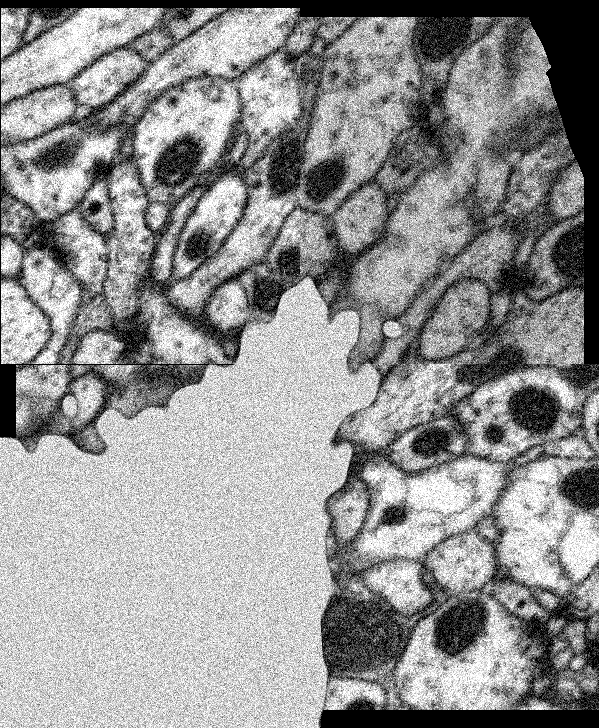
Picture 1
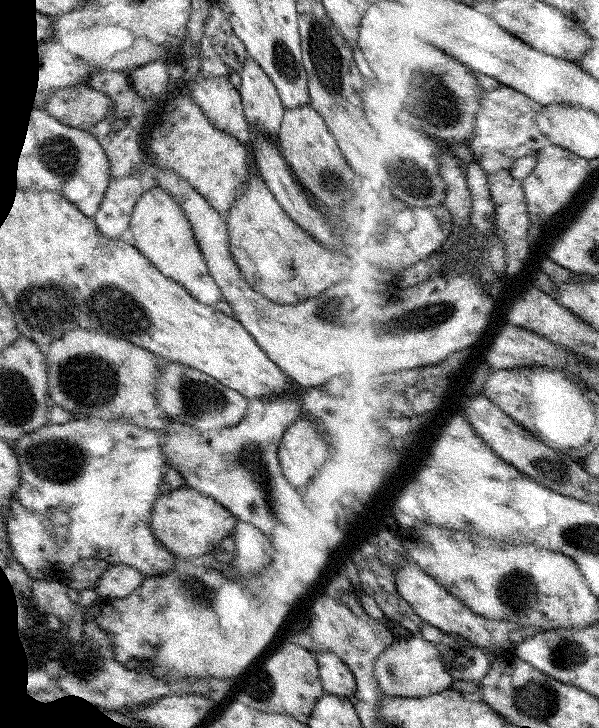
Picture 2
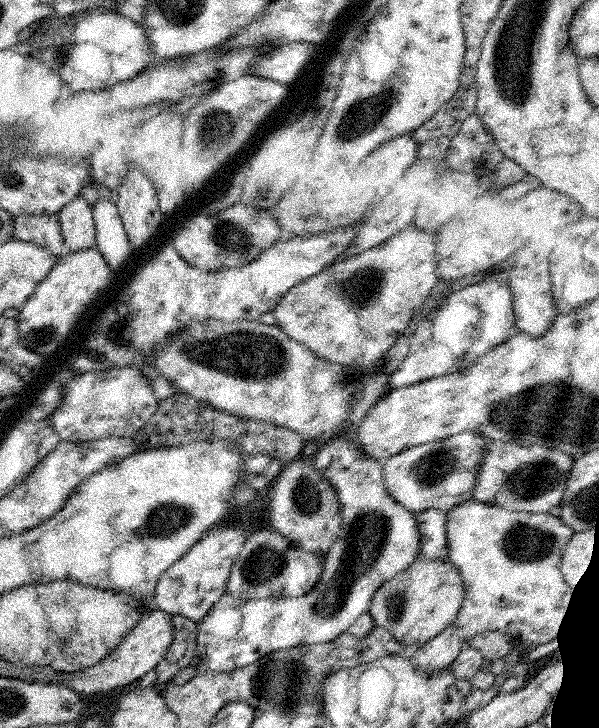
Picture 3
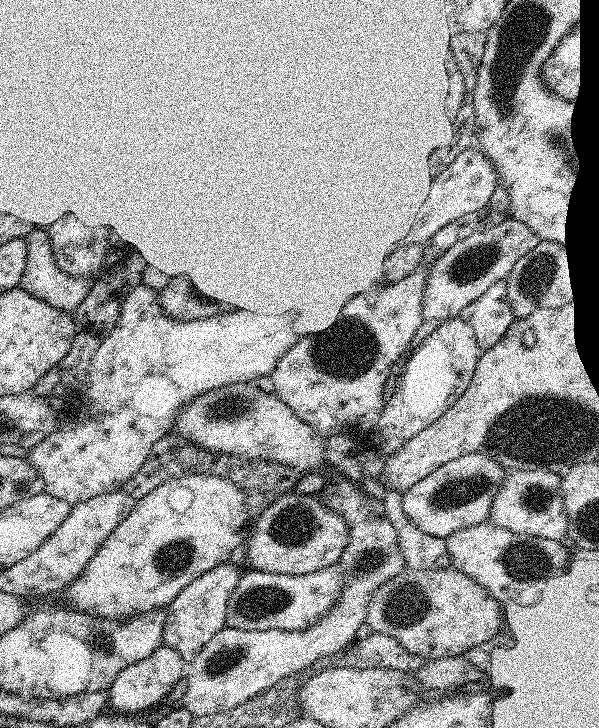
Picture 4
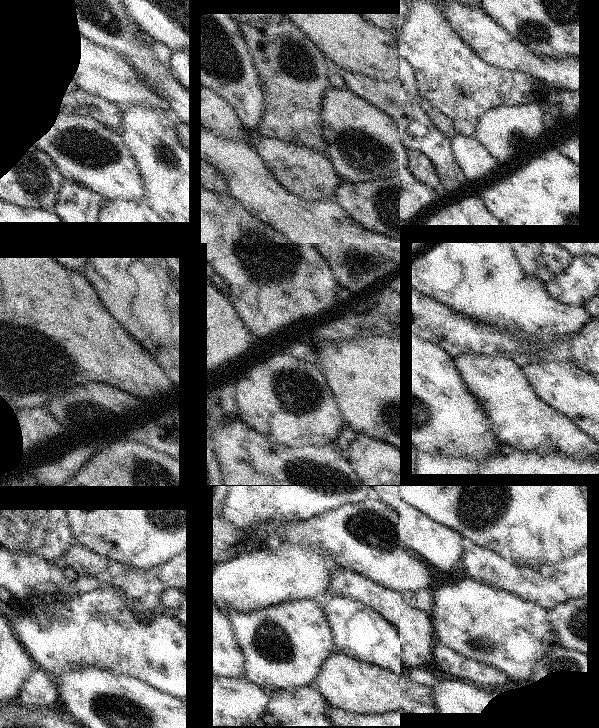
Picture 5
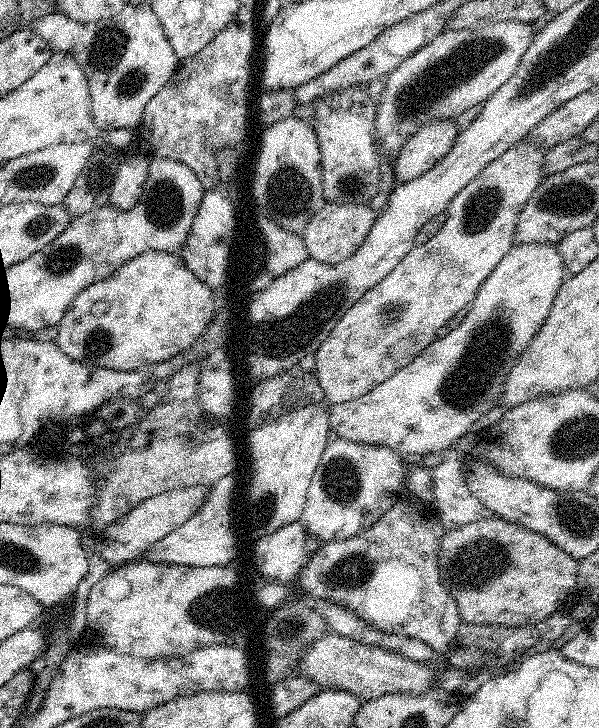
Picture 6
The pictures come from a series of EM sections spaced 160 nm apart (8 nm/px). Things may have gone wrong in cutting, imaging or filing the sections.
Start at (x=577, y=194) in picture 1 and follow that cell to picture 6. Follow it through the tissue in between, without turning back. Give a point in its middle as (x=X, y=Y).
(x=567, y=201)

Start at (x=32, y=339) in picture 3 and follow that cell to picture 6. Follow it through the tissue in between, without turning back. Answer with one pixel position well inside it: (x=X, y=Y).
(x=155, y=309)

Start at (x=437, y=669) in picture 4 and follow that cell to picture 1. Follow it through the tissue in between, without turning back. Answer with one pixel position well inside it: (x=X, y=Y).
(x=551, y=501)

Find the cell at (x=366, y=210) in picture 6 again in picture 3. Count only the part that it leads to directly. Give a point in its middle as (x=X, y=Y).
(x=337, y=196)

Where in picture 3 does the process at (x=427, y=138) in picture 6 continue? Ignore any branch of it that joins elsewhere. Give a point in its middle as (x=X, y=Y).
(x=388, y=163)

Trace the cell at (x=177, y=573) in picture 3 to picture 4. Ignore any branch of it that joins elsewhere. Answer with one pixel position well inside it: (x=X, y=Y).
(x=200, y=613)

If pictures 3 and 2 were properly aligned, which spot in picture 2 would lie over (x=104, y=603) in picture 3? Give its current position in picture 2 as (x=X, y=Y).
(x=451, y=535)

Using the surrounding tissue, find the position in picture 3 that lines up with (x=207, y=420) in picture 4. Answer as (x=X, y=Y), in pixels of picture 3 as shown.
(x=214, y=363)

